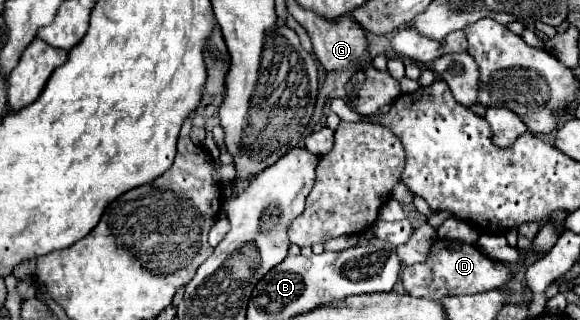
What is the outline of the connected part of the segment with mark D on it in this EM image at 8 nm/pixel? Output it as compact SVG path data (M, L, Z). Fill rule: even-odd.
M436 239L424 263L406 266L402 271L402 283L406 292L413 297L426 297L426 299L444 299L452 295L470 295L470 293L500 289L510 281L510 277L512 275L502 261L486 257L476 245L456 243L448 239Z

